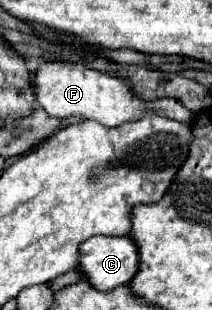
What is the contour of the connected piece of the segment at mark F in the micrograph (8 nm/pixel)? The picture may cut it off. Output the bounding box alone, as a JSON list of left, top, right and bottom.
[34,62,196,126]

